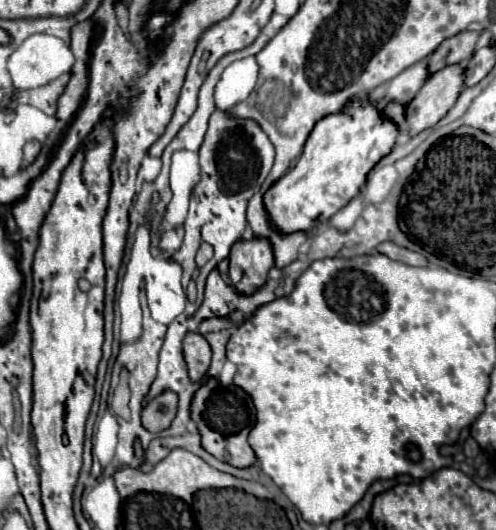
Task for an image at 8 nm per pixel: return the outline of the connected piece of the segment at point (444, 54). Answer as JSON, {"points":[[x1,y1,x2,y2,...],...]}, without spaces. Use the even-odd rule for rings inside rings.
{"points":[[464,30,454,38,448,38,446,42,442,42,442,46,438,46,438,50,434,50,434,54,428,56,430,72,436,72,450,64,466,64,474,54,474,46,478,38,480,38,480,32]]}

